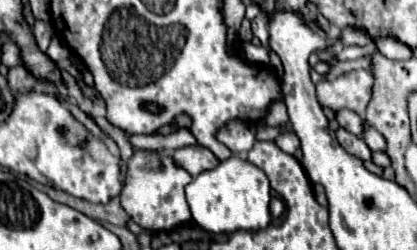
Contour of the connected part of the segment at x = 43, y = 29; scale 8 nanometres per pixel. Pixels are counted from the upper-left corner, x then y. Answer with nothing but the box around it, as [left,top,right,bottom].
[32,22,54,52]

